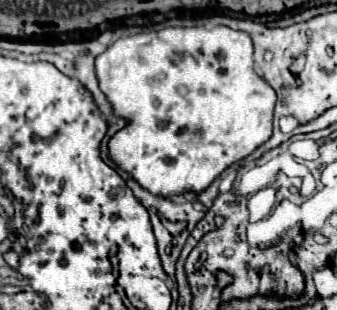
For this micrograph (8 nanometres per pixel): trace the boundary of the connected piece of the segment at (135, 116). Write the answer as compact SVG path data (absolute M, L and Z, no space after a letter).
M167 27L161 31L153 31L153 33L141 33L141 35L131 35L131 37L121 37L119 41L115 41L105 53L101 53L95 59L95 67L97 67L97 77L99 77L99 87L101 91L107 95L107 99L113 105L115 115L123 117L129 121L129 125L119 131L111 141L109 141L109 153L111 159L123 167L127 173L131 173L141 187L145 187L147 191L155 193L155 195L173 195L173 193L183 193L183 191L193 191L199 193L203 189L207 189L229 165L245 159L247 155L251 155L259 145L263 145L269 137L271 137L271 127L273 127L273 107L275 107L275 91L255 73L255 65L253 65L253 43L251 37L243 31L233 31L229 27L213 27L213 29L205 29L205 27Z

